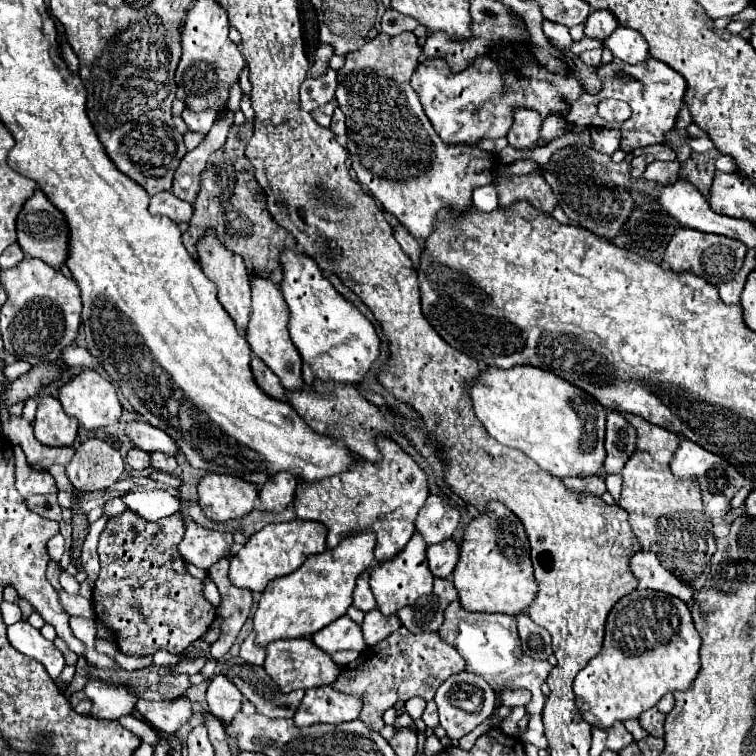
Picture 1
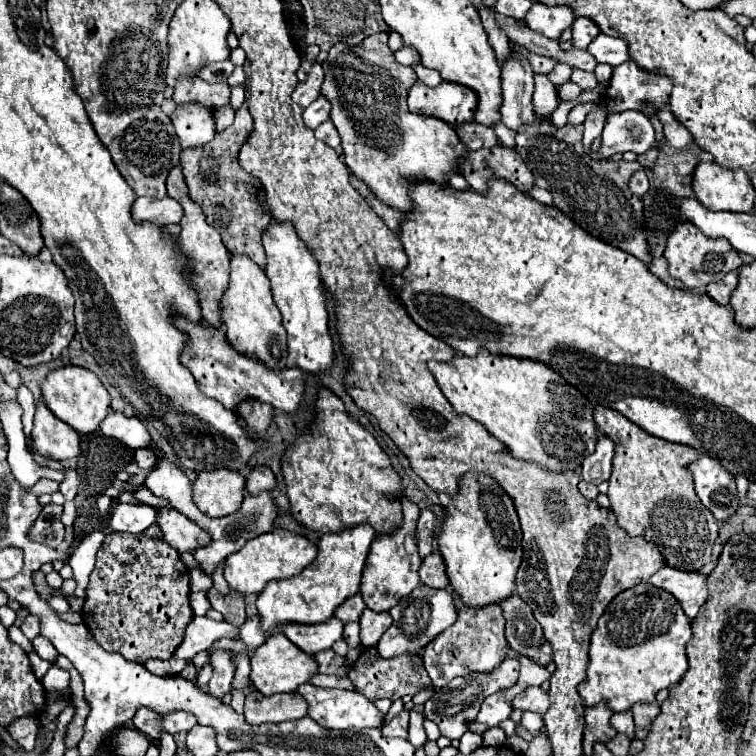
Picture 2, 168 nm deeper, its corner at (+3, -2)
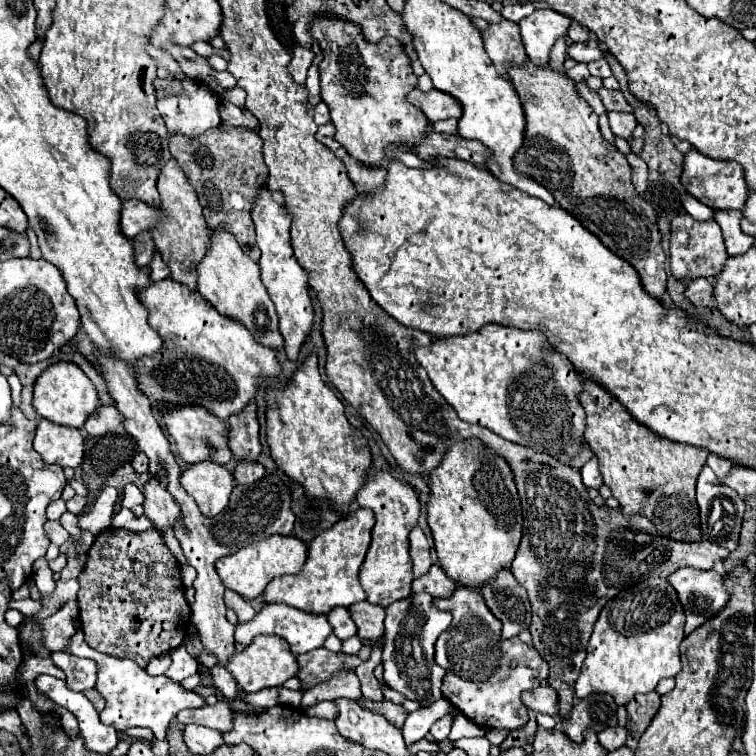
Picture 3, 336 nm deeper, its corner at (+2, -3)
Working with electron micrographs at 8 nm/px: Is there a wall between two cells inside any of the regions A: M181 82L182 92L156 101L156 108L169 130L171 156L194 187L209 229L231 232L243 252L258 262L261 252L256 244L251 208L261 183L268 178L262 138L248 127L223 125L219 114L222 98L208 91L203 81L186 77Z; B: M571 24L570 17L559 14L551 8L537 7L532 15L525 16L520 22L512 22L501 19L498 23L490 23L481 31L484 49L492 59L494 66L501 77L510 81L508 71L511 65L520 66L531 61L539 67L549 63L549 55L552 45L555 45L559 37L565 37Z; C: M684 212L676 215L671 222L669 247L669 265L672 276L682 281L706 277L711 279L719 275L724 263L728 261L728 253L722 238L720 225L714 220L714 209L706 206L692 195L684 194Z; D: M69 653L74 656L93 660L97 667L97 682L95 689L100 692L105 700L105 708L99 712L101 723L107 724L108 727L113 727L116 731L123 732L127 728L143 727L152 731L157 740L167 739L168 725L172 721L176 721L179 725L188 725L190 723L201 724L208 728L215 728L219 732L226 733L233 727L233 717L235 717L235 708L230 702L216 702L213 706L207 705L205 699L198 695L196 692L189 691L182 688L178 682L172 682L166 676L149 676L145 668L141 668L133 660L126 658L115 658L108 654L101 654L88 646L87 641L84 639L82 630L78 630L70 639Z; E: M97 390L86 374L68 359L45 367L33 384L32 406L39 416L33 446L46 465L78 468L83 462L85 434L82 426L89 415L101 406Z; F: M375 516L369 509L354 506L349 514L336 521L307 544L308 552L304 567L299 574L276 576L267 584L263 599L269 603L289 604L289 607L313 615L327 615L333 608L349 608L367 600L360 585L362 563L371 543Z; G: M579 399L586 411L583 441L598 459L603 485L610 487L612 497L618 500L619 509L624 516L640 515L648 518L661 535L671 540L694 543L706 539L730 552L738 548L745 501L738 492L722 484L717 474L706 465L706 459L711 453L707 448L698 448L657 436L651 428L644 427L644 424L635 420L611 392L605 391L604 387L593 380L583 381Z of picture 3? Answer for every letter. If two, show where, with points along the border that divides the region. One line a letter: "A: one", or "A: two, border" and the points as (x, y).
A: two, border (221, 124), (194, 137), (169, 131)
B: two, border (517, 22), (521, 43), (529, 60)
C: two, border (684, 212), (700, 221), (712, 219)
D: two, border (206, 705), (184, 708), (176, 716), (176, 720)
E: two, border (39, 419), (44, 417), (53, 423), (70, 425), (81, 430)
F: one
G: two, border (705, 464), (697, 475), (694, 489), (699, 516), (699, 530), (702, 538)

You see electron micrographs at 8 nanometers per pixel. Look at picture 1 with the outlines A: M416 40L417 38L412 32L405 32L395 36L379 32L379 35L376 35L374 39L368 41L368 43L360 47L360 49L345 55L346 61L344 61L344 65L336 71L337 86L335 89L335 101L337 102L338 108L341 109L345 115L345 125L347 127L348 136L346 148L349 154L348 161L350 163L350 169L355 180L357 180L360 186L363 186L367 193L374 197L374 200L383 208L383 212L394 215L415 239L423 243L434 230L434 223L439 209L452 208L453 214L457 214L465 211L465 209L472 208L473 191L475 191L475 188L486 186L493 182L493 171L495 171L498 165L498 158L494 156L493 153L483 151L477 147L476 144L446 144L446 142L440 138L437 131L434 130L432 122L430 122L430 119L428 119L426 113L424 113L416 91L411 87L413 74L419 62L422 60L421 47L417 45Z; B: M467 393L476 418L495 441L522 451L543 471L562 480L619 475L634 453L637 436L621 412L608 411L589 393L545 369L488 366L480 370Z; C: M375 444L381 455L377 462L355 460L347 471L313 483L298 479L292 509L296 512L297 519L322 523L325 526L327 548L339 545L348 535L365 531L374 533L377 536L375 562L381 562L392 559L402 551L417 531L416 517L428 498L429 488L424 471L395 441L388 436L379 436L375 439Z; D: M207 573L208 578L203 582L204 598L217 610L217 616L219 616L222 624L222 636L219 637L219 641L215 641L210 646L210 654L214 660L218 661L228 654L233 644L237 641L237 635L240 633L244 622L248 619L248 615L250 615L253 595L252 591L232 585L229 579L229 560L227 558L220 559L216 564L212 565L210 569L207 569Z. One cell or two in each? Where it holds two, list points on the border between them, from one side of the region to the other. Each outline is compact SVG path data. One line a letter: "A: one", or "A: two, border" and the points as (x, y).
A: one
B: two, border (608, 411), (604, 425), (603, 449), (605, 456), (601, 467), (604, 474)
C: one
D: two, border (208, 578), (215, 585), (220, 596), (218, 610)

